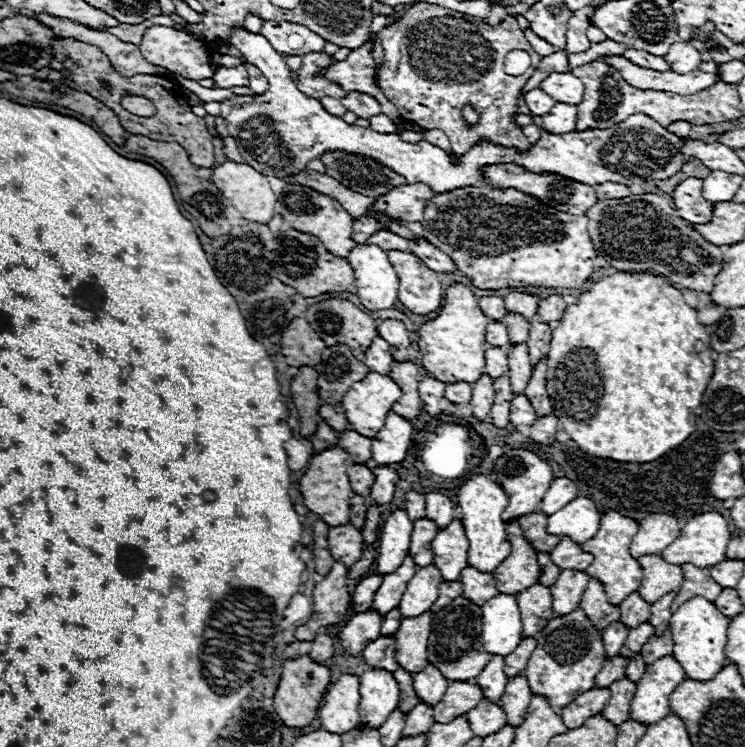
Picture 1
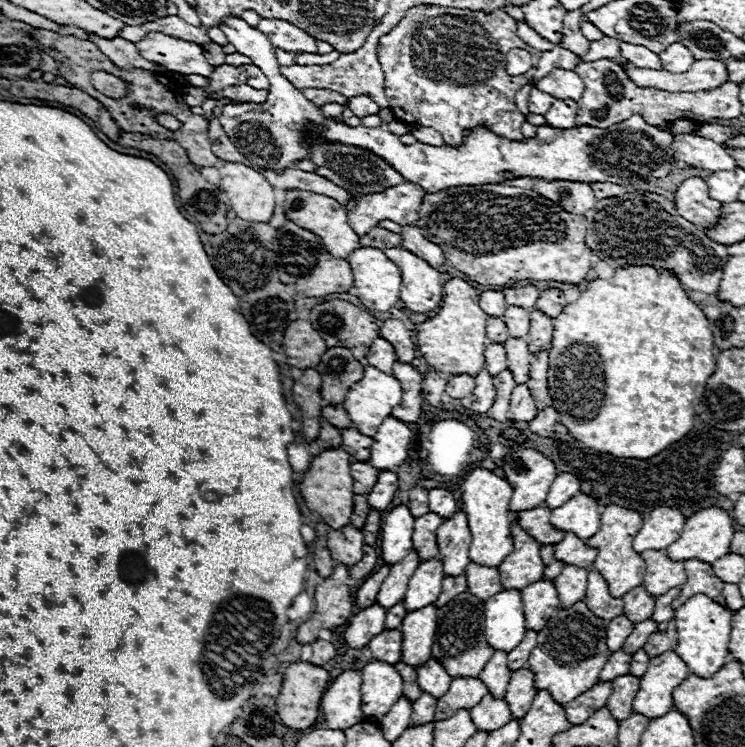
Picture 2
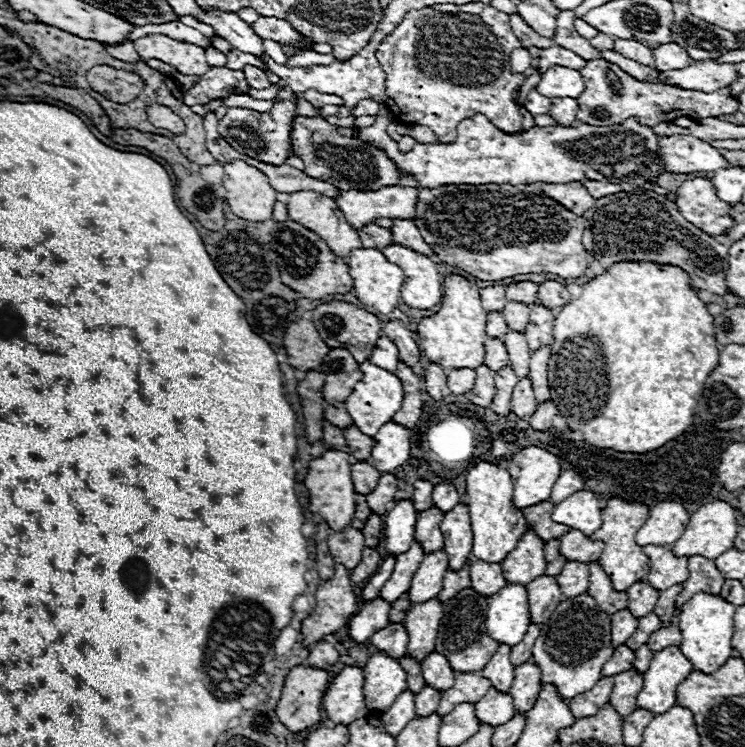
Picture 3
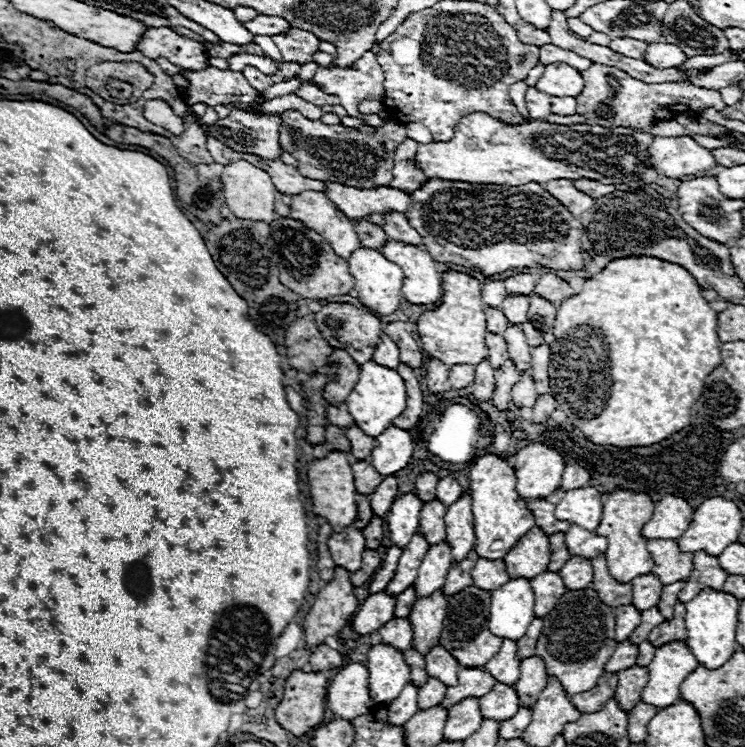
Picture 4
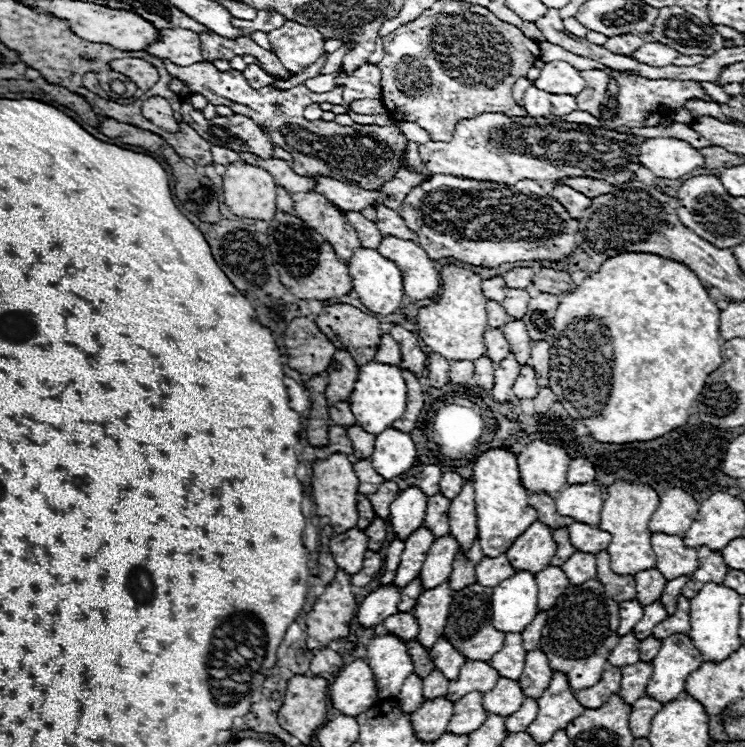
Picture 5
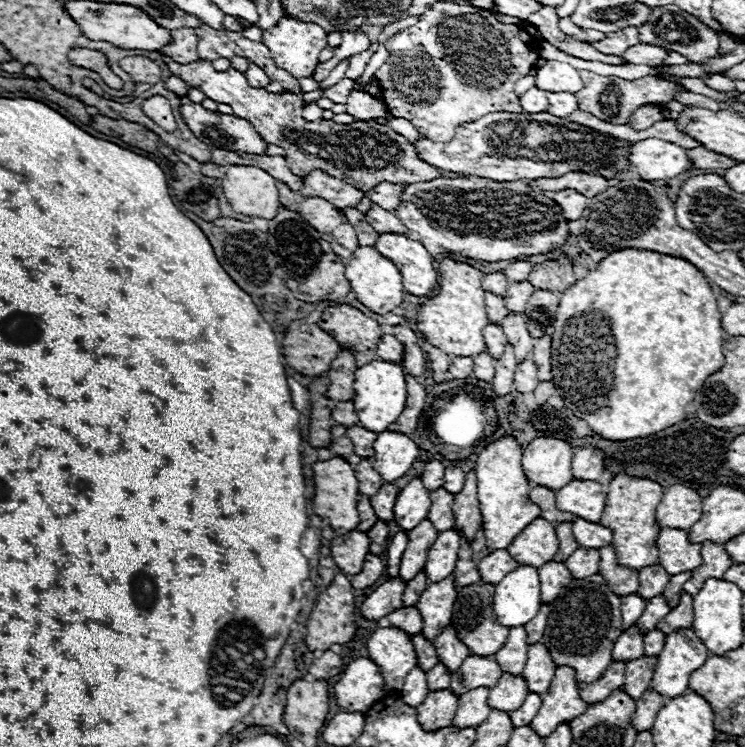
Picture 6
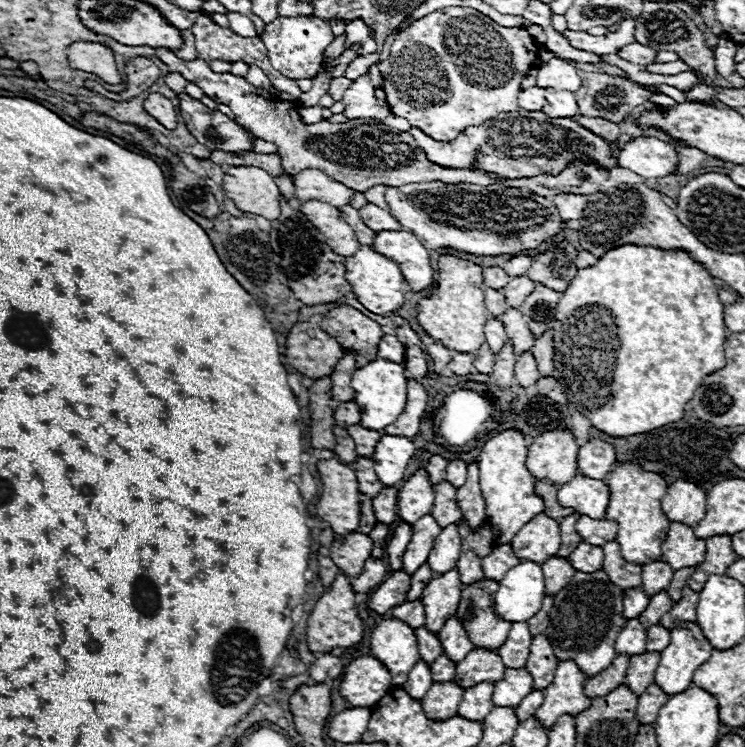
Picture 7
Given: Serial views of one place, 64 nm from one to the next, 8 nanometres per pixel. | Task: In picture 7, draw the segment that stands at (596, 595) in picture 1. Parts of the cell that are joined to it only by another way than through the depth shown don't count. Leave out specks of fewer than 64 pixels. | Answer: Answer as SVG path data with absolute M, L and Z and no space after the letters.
M612 540L610 544L606 544L602 548L604 548L602 570L610 576L610 580L616 586L620 586L624 590L642 586L642 566L622 560L622 552L620 552L620 546L616 544L616 540Z

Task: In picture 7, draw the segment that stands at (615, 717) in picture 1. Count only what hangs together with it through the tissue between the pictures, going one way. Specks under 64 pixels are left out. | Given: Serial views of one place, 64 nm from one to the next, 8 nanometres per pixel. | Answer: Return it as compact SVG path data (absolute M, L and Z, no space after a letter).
M644 652L642 656L632 656L628 664L628 672L624 682L630 686L634 694L642 694L652 682L654 682L654 672L660 662L660 652Z

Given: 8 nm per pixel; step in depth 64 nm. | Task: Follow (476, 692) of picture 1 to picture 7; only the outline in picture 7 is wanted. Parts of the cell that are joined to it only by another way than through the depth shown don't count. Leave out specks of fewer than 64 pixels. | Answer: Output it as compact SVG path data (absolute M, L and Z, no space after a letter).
M474 648L458 666L454 680L462 686L474 686L480 682L498 682L504 676L506 666L502 664L502 658L498 658L496 650L484 650Z

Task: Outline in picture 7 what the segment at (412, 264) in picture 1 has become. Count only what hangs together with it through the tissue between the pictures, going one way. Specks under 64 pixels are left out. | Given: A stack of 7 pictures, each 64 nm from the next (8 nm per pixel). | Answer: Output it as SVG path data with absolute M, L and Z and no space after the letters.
M408 230L376 232L372 248L374 252L382 252L382 256L390 256L390 260L394 260L400 266L404 280L412 290L424 290L434 282L430 254L412 232Z

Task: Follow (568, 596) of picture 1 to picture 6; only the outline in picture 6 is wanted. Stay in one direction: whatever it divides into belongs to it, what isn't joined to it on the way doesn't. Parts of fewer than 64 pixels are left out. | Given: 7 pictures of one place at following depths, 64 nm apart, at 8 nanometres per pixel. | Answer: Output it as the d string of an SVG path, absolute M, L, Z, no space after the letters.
M578 548L566 562L566 568L570 568L570 572L574 574L574 578L584 578L584 576L592 576L598 572L600 566L600 552L594 548Z

